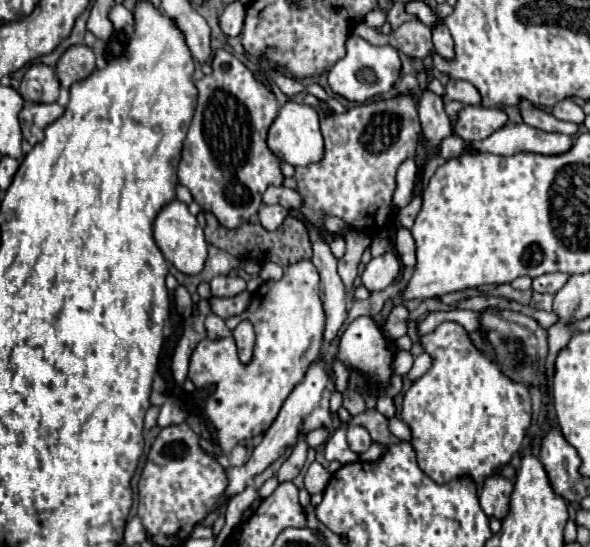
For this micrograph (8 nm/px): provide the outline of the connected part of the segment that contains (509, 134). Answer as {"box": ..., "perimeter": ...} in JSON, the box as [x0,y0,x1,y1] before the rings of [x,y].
{"box":[474,122,572,156],"perimeter":[[[522,122],[522,124],[506,124],[504,128],[496,130],[492,136],[476,142],[474,146],[478,152],[490,152],[502,156],[512,156],[516,152],[554,156],[568,152],[572,148],[572,138],[566,134],[544,132]]]}

